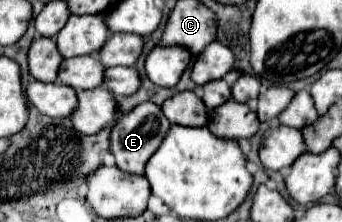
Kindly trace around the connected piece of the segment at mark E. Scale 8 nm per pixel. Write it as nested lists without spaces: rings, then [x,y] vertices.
[[[142,103],[134,111],[120,115],[110,135],[110,149],[118,161],[118,167],[132,175],[144,175],[144,163],[148,163],[148,159],[156,153],[156,149],[164,141],[168,127],[170,121],[164,117],[162,109],[154,103]]]

